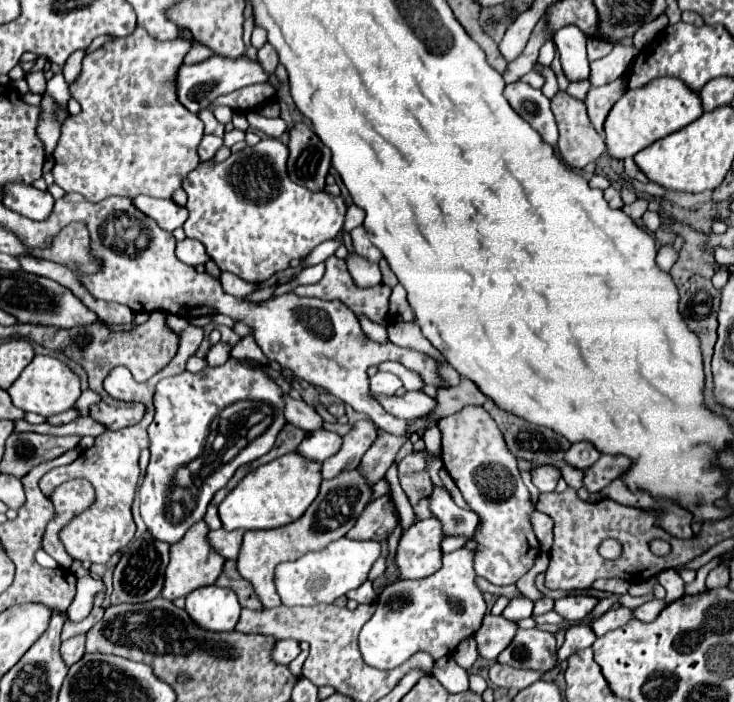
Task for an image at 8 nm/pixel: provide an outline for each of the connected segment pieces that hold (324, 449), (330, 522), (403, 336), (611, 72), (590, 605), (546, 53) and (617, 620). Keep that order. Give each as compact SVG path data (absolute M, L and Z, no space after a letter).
M316 429L306 435L302 445L298 445L298 453L312 461L326 461L328 457L336 455L338 449L342 447L342 437L336 435L338 433L326 429Z
M358 467L346 469L346 471L338 473L338 477L322 481L320 493L314 499L314 505L310 505L310 509L306 509L306 513L298 521L294 521L286 527L268 529L268 531L246 531L244 543L240 549L240 557L236 561L238 571L242 573L244 579L248 579L254 585L254 591L258 593L258 597L266 609L282 605L282 601L274 589L276 565L282 561L294 561L294 559L302 557L302 553L306 553L306 551L318 551L318 549L326 547L328 543L344 537L356 523L358 513L362 513L364 507L368 505L370 497L372 497L372 487L366 485L366 477L362 477L362 473L358 473Z
M392 321L388 327L388 339L400 347L412 347L412 349L418 349L434 359L440 359L443 363L447 363L445 359L442 359L442 355L424 341L422 333L420 333L420 327L416 323L402 323L402 321Z
M616 45L606 57L590 63L590 69L592 69L590 83L594 87L606 85L618 75L624 75L630 69L636 55L638 55L638 49L634 45Z
M568 595L554 601L554 611L560 613L562 619L568 621L582 621L598 603L598 599L588 595Z
M546 41L546 43L542 45L542 49L540 49L538 63L540 63L540 65L544 65L544 67L548 67L548 65L552 63L554 55L556 55L556 45L554 45L554 41Z
M626 607L610 609L608 613L604 613L604 615L592 625L592 629L594 629L596 637L602 637L602 635L606 635L608 631L614 631L614 629L626 625L630 619L634 619L632 609L626 609Z

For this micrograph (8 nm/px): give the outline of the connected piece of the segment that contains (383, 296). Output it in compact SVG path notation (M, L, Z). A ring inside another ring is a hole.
M330 257L326 259L326 271L322 281L318 281L316 285L300 285L296 289L292 289L292 293L296 295L314 295L318 299L338 299L342 301L346 307L350 307L356 315L366 315L370 321L376 321L380 325L390 323L390 315L388 315L388 297L390 297L390 287L386 285L376 285L376 287L368 287L368 289L360 289L354 285L348 269L346 269L346 261L338 259L338 257Z

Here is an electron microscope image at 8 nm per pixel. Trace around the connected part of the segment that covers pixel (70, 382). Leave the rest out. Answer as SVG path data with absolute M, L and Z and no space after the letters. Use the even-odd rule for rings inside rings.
M36 355L32 363L22 371L22 375L10 385L8 393L18 409L50 417L74 407L82 389L80 389L80 377L64 361L52 355Z

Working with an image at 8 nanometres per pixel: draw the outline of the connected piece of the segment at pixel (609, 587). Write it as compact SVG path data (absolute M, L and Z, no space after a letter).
M598 579L594 581L592 589L598 589L598 591L606 591L606 593L612 593L612 595L624 595L628 591L628 581L622 581L622 579Z

